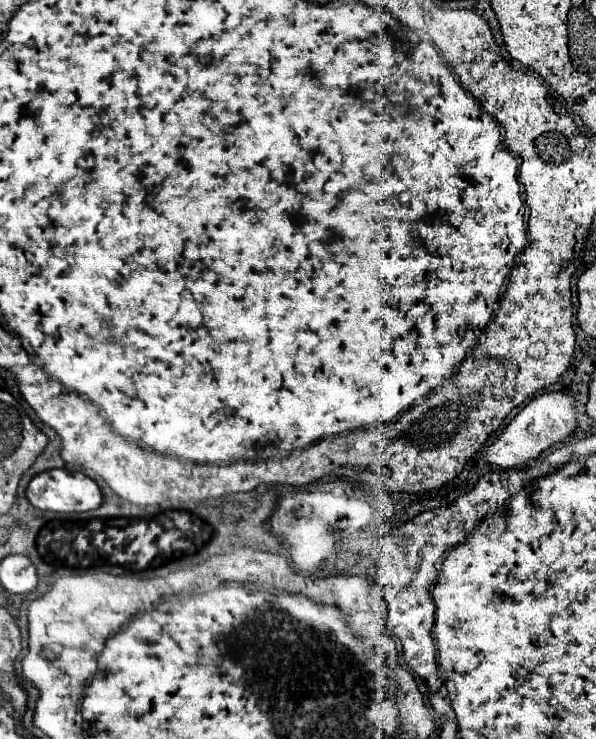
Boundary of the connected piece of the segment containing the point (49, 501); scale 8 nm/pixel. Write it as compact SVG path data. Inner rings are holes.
M50 469L44 473L38 473L28 489L26 489L26 499L40 511L56 511L56 513L80 513L80 511L90 511L100 507L102 503L102 493L98 485L86 477L84 473L72 473L66 469Z

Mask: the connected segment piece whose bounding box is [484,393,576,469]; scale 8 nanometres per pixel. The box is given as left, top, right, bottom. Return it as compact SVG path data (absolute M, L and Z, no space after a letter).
M544 393L536 399L532 399L510 423L508 427L494 439L494 443L486 449L484 461L492 467L512 469L522 467L528 461L536 459L540 453L544 453L550 445L564 441L568 435L572 435L576 429L576 413L574 413L574 401L568 395L560 393Z

